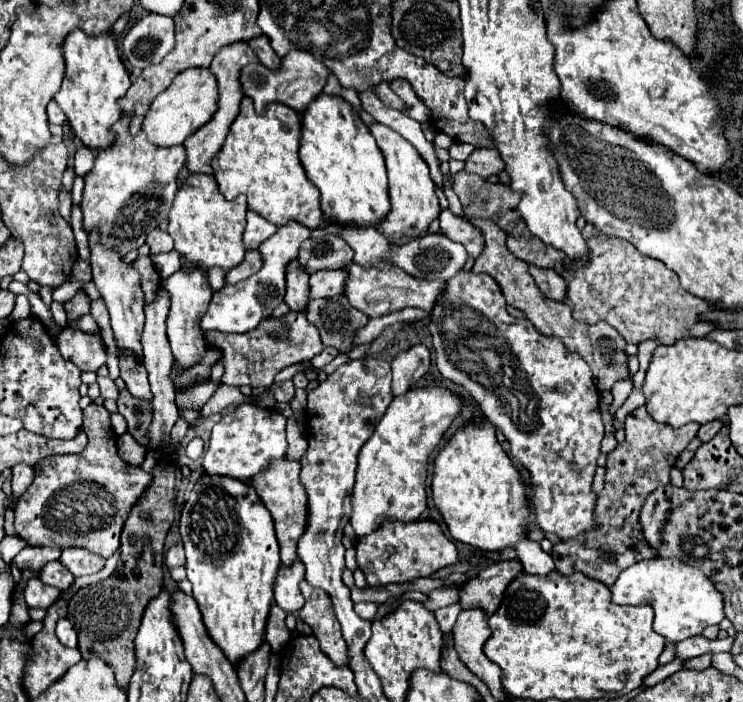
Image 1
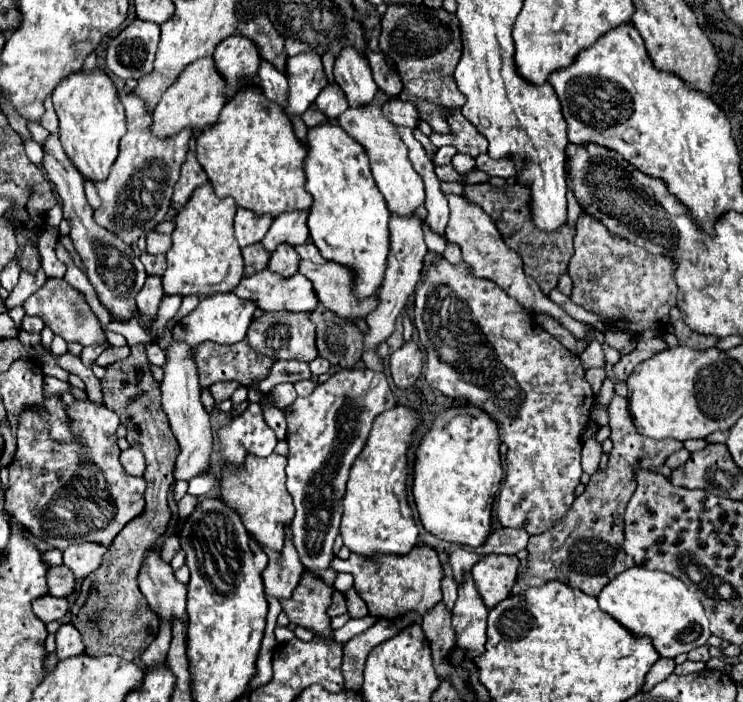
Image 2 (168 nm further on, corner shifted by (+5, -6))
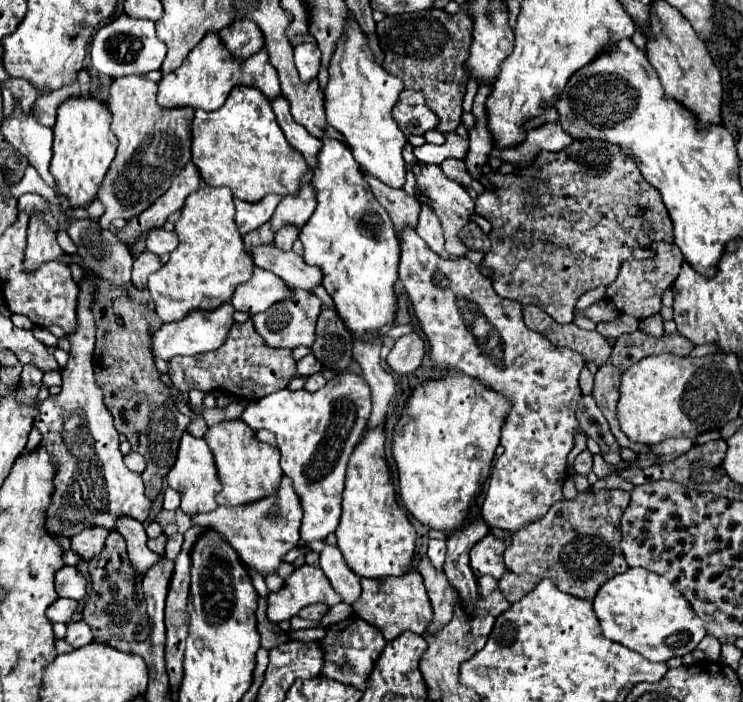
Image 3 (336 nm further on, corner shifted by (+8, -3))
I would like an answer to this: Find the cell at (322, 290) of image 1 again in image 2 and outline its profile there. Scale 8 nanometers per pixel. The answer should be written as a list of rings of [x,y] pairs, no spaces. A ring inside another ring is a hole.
[[[267,268],[251,278],[243,278],[233,293],[243,300],[255,300],[265,312],[311,312],[319,304],[319,298],[311,288],[311,280],[301,274],[281,278]]]

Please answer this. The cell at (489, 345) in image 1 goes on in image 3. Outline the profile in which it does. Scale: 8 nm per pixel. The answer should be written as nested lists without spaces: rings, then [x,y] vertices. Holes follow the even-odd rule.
[[[402,229],[398,239],[402,249],[400,281],[430,341],[432,361],[480,379],[512,403],[500,439],[504,453],[492,465],[482,517],[492,529],[518,531],[540,519],[562,499],[566,457],[580,429],[576,419],[576,405],[582,397],[578,377],[586,361],[580,353],[556,347],[540,333],[528,329],[522,321],[520,303],[500,297],[494,289],[486,289],[486,277],[472,261],[464,257],[444,259],[432,253],[414,229]],[[466,321],[484,321],[484,335],[476,337]]]

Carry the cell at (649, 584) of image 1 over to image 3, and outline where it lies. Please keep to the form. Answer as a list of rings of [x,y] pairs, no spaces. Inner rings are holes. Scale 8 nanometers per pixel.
[[[632,567],[626,573],[612,577],[612,581],[606,581],[600,587],[600,593],[596,593],[592,605],[606,639],[638,651],[650,661],[682,657],[694,651],[706,635],[700,617],[684,595],[664,577],[642,567]]]

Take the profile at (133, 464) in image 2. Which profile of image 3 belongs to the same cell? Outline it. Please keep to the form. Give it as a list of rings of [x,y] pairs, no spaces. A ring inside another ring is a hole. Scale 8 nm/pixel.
[[[130,451],[130,453],[124,457],[124,463],[126,463],[126,467],[132,469],[134,473],[144,473],[144,469],[146,469],[144,457],[140,457],[140,453],[134,453],[134,451]]]

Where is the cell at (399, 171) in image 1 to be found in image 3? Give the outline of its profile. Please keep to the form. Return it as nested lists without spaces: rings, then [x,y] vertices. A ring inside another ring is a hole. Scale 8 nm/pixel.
[[[348,11],[344,33],[336,41],[336,49],[328,65],[328,75],[328,85],[324,89],[324,109],[328,123],[344,135],[354,159],[366,171],[390,187],[402,187],[406,181],[406,163],[402,159],[406,137],[392,117],[392,107],[396,105],[404,85],[384,67],[376,65],[376,57],[370,51],[368,39],[364,37],[360,25],[356,25],[352,11]]]

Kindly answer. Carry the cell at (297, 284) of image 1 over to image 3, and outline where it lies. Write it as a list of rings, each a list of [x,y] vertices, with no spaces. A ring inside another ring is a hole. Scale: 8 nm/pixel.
[[[286,225],[284,229],[280,229],[278,233],[276,233],[276,239],[274,239],[274,243],[280,247],[280,249],[284,249],[284,251],[290,251],[292,249],[292,245],[294,245],[294,241],[298,239],[298,229],[296,227],[292,227],[292,225]]]

